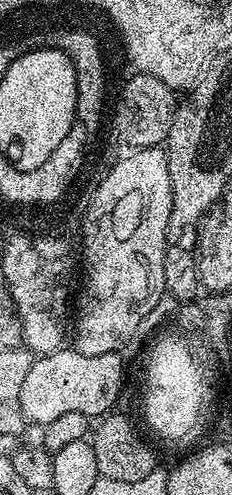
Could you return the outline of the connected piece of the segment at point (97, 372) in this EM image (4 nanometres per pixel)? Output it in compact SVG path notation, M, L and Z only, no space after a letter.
M62 347L57 352L38 356L24 380L19 398L26 422L33 424L34 421L37 427L44 427L51 423L51 419L70 411L79 411L90 419L108 414L116 406L113 404L125 381L125 365L121 357L120 352L83 355L73 347Z

